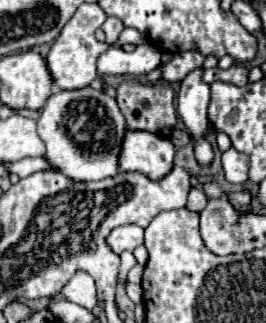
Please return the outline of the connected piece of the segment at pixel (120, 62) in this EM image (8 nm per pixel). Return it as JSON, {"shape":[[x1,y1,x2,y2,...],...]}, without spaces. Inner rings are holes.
{"shape":[[149,42,137,46,133,52,121,48,109,48,97,60,97,70,101,76,107,74,147,74,161,62,161,50]]}

